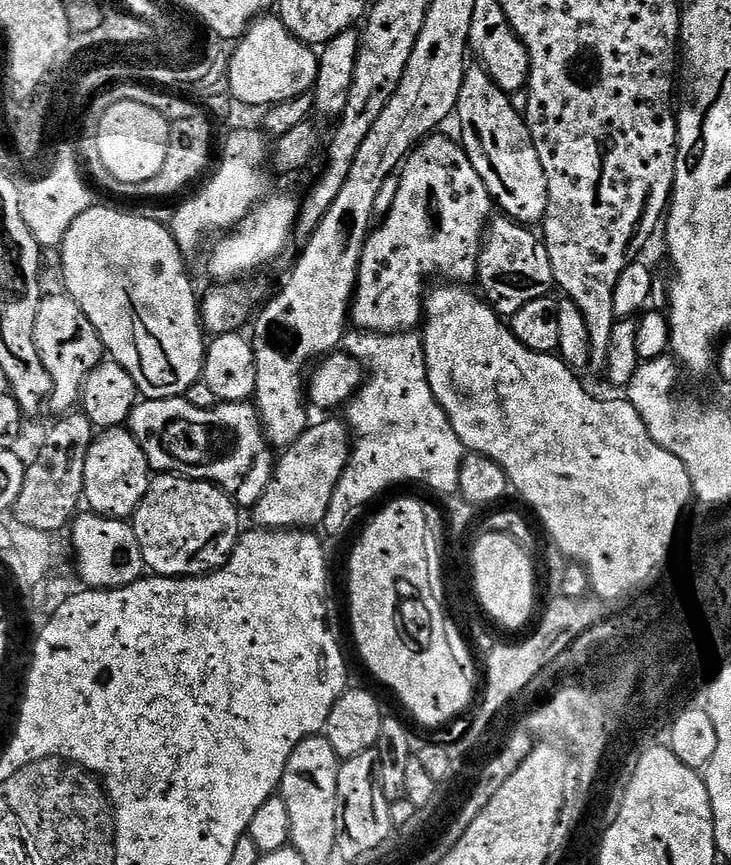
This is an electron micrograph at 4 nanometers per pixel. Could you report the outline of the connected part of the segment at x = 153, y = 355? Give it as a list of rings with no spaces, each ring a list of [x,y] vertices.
[[[93,206],[76,219],[74,226],[70,226],[58,251],[58,268],[64,271],[63,291],[72,297],[82,314],[90,318],[104,343],[105,353],[115,363],[121,364],[130,378],[134,378],[136,391],[141,397],[150,400],[183,397],[190,386],[201,383],[206,351],[201,301],[184,265],[186,256],[164,224],[160,225],[148,216]]]

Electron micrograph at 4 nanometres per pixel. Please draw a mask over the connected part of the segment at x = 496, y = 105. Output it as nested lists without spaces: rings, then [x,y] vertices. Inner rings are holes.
[[[469,67],[464,73],[462,90],[458,94],[455,110],[462,122],[464,153],[470,158],[474,170],[478,170],[478,178],[486,182],[486,190],[492,195],[493,201],[503,215],[510,216],[516,223],[525,226],[539,225],[548,209],[548,183],[542,170],[542,162],[538,158],[538,150],[534,150],[528,125],[523,115],[514,110],[511,95],[496,85],[487,68],[475,67]]]

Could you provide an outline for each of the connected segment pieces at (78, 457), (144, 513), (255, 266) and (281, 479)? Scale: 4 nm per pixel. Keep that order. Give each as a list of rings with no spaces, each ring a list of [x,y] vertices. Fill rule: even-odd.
[[[83,412],[61,417],[47,434],[36,460],[27,465],[23,493],[12,509],[15,523],[51,534],[64,529],[79,511],[84,495],[86,454],[96,437],[89,418]]]
[[[156,474],[149,479],[146,494],[130,523],[149,573],[187,578],[214,572],[225,564],[242,535],[240,515],[241,509],[217,484]]]
[[[269,195],[260,201],[247,217],[227,234],[221,235],[212,253],[208,256],[208,272],[216,282],[235,281],[248,278],[251,272],[272,264],[294,240],[296,218],[300,215],[300,204],[292,196]]]
[[[343,419],[309,423],[307,430],[275,461],[272,477],[257,502],[254,515],[264,530],[312,530],[323,525],[330,498],[352,456],[350,429]]]

